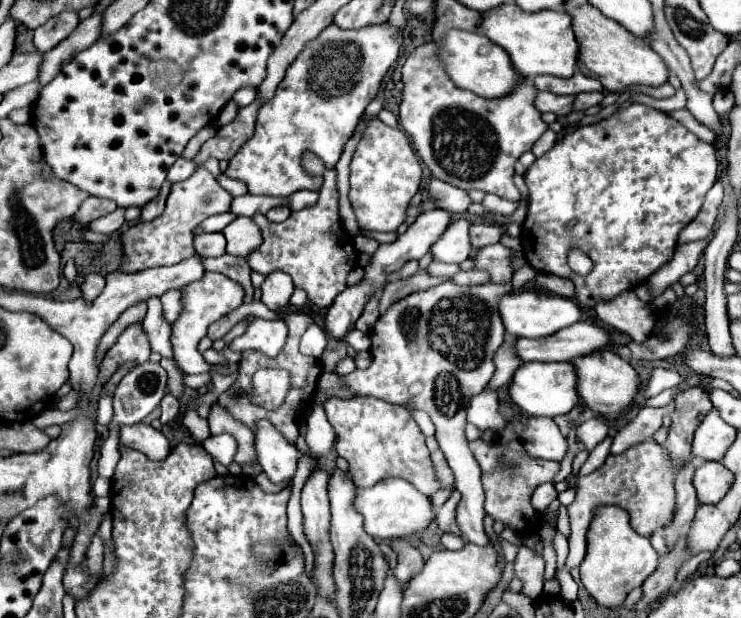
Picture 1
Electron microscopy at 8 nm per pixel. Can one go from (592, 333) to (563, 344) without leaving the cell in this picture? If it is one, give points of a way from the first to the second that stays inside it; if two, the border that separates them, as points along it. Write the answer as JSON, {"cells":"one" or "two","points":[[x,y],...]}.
{"cells":"one","points":[[569,345]]}

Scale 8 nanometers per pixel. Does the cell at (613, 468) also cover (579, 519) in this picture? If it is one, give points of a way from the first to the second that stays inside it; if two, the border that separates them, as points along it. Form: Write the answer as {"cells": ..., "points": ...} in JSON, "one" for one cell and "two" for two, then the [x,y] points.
{"cells":"one","points":[[586,513]]}

